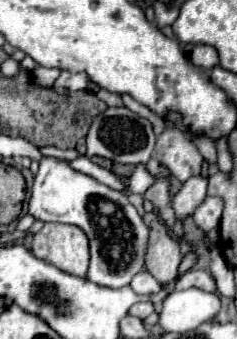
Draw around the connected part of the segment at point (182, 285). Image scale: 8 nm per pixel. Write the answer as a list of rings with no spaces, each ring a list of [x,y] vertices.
[[[193,269],[193,271],[187,271],[185,275],[181,275],[175,283],[175,289],[177,291],[183,291],[183,289],[191,289],[191,287],[197,287],[201,291],[215,291],[215,279],[207,273],[207,271],[199,271],[199,269]]]

